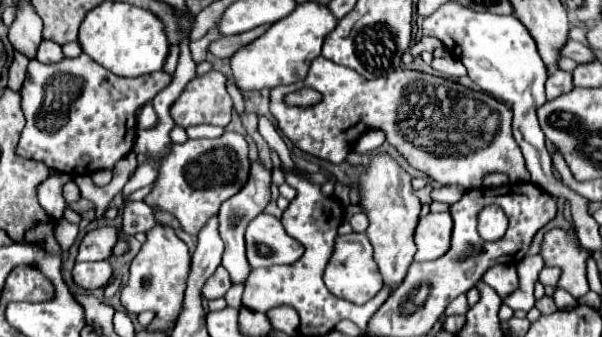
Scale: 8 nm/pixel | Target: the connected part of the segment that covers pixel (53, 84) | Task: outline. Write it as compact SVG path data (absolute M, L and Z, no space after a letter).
M86 53L76 59L64 59L58 65L42 65L40 61L32 61L28 65L28 75L22 87L22 111L26 117L26 127L20 135L18 155L34 161L46 163L50 169L58 173L70 175L92 175L98 169L110 169L118 159L130 153L136 139L136 109L156 97L170 83L170 75L164 71L148 73L142 77L118 77L90 61Z

